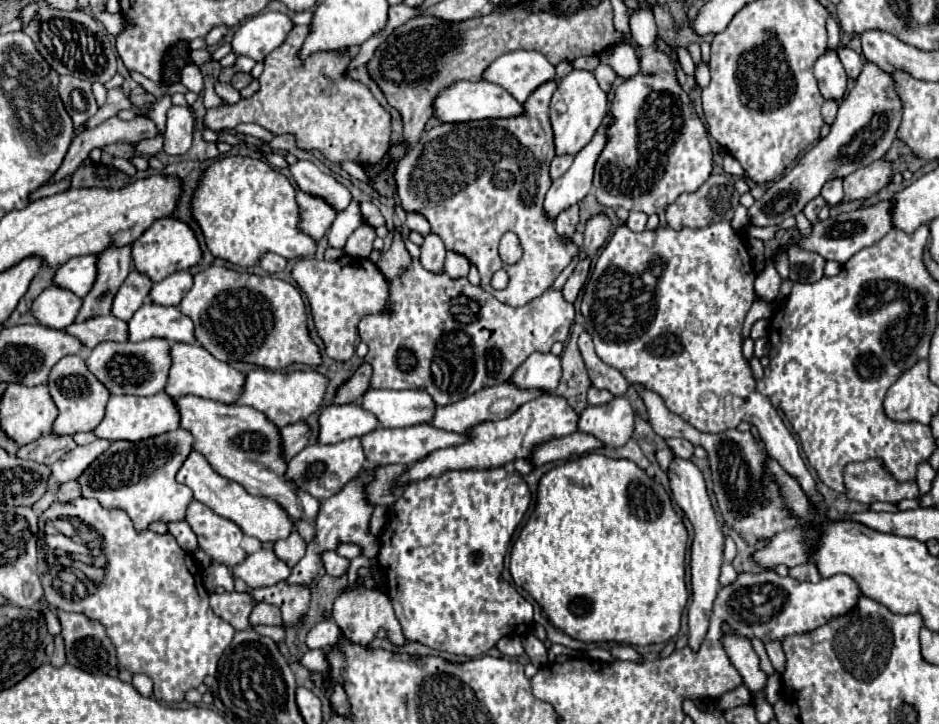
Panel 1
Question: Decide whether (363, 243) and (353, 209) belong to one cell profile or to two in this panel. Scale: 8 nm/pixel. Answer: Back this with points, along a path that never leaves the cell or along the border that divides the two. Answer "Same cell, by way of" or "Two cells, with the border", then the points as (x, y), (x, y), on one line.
Two cells, with the border (344, 249), (345, 245), (347, 244), (347, 241), (349, 240), (349, 237), (353, 234), (353, 231), (355, 231), (357, 227), (360, 227), (364, 222)

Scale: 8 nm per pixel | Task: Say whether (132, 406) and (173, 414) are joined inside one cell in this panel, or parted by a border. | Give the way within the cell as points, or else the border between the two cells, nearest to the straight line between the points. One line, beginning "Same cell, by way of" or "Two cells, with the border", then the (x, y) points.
Same cell, by way of (139, 413), (150, 410), (168, 417)

